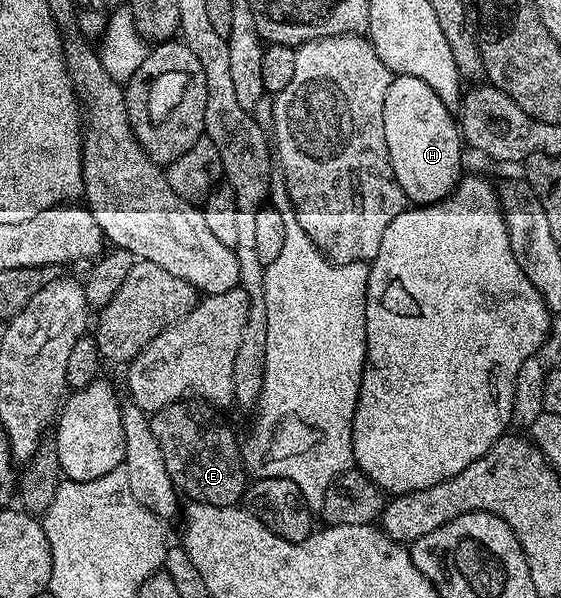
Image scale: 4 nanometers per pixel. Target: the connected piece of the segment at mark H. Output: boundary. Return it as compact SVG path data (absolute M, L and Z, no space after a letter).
M394 75L391 86L387 86L383 138L387 138L391 170L410 205L438 204L456 188L463 175L463 137L458 121L435 91L419 78Z

